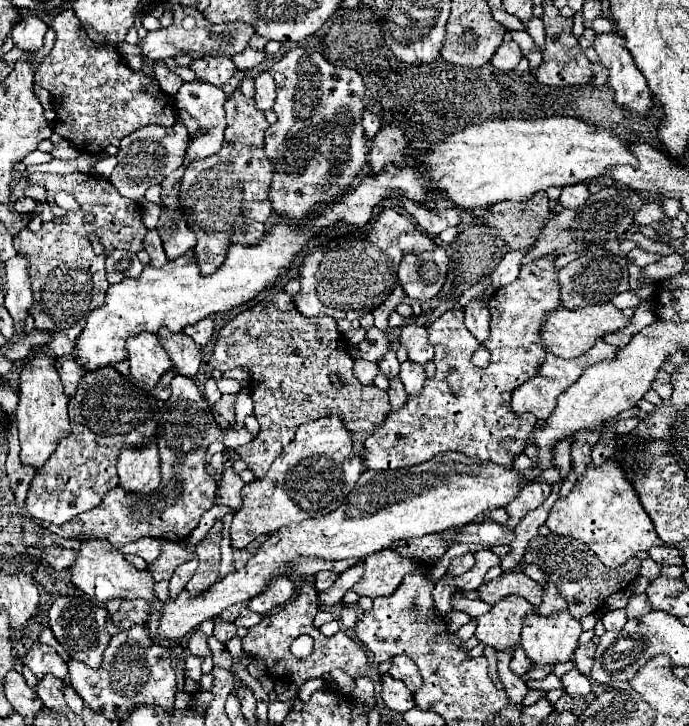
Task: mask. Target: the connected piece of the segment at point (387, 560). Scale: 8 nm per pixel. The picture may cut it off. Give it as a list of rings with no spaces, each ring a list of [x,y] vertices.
[[[383,550],[379,554],[371,554],[365,558],[365,572],[363,578],[353,586],[353,592],[359,596],[391,596],[405,574],[411,574],[411,570],[419,570],[421,562],[413,558],[403,558],[395,554],[395,550]]]

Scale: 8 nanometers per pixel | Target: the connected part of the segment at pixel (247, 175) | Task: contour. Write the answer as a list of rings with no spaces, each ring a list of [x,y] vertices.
[[[235,90],[227,102],[227,128],[223,148],[203,160],[191,162],[185,168],[181,180],[181,206],[187,214],[187,224],[197,234],[195,256],[203,274],[213,274],[227,254],[231,244],[229,236],[237,226],[247,222],[265,222],[271,214],[269,188],[273,180],[271,160],[265,156],[265,130],[269,122],[265,114],[255,106],[255,100],[245,96],[241,90]]]

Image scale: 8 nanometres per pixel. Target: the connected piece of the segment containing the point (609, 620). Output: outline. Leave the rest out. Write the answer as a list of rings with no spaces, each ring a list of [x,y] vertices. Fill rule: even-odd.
[[[611,610],[603,616],[603,624],[605,624],[605,630],[613,630],[613,632],[619,632],[627,622],[627,614],[625,610]]]

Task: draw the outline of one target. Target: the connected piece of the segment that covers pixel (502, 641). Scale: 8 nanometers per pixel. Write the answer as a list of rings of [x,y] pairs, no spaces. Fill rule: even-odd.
[[[505,596],[491,610],[475,618],[475,636],[479,642],[493,646],[495,650],[513,648],[519,644],[519,632],[523,618],[533,612],[533,604],[523,596]]]

